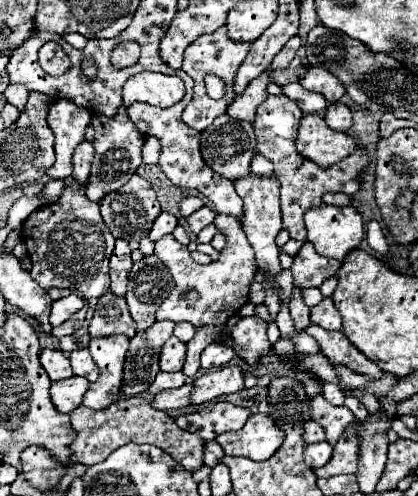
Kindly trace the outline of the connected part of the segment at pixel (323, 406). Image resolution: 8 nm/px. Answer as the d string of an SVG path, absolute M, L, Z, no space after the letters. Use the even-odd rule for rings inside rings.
M323 395L311 399L311 419L325 429L325 439L332 446L345 433L345 428L355 421L353 413L347 407L335 407L325 401Z

